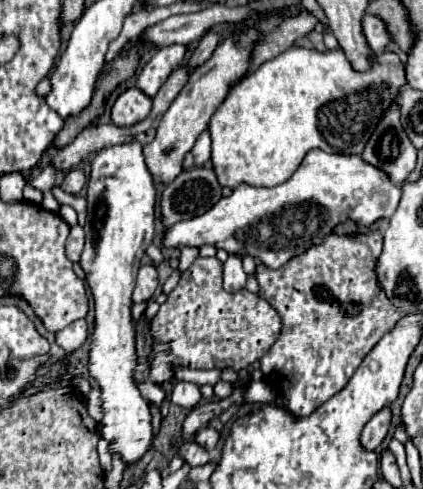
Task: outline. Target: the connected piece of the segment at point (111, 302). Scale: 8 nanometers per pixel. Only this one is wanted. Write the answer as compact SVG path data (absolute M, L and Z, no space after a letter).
M129 142L109 146L97 152L91 162L91 178L87 184L89 214L85 224L85 248L81 268L93 292L95 328L89 348L89 374L99 384L103 420L101 436L107 440L107 452L117 454L125 466L143 458L155 446L149 404L141 398L135 384L135 322L131 316L131 292L139 262L153 240L155 232L155 186L143 160L143 146Z

